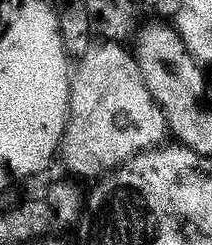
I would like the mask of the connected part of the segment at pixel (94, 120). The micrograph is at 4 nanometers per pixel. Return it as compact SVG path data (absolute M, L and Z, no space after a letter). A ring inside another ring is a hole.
M99 40L73 66L70 115L62 138L60 161L78 177L105 178L133 157L167 144L164 111L152 97L135 54L126 48L116 41Z

